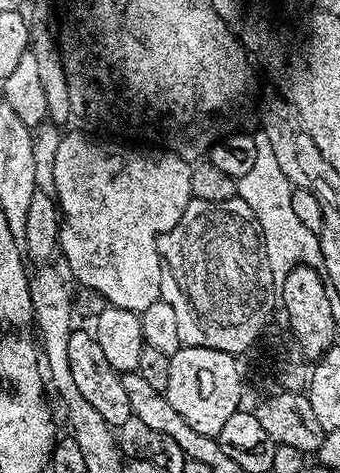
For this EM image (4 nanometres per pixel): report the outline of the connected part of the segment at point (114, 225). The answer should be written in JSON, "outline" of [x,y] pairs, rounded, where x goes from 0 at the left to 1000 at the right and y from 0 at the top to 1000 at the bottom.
{"outline":[[[191,281],[171,294],[165,311],[165,336],[159,338],[159,378],[153,385],[153,408],[165,419],[176,444],[176,482],[171,486],[171,526],[176,543],[194,550],[194,560],[206,567],[206,577],[253,611],[268,611],[276,619],[291,619],[303,628],[312,645],[338,645],[356,653],[374,653],[391,662],[415,666],[447,641],[468,636],[476,624],[476,550],[465,537],[465,501],[518,471],[529,471],[529,455],[541,455],[541,438],[565,423],[559,406],[565,387],[559,385],[559,362],[565,349],[544,332],[526,332],[509,319],[474,315],[391,315],[382,307],[344,307],[335,298],[285,298],[276,290],[262,290],[253,281]]]}

